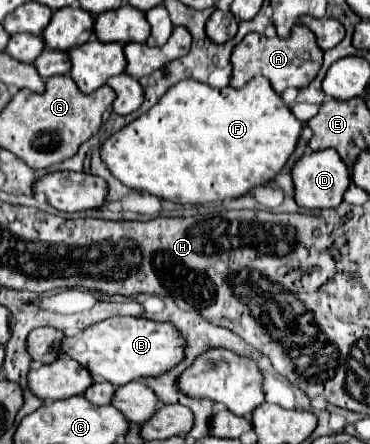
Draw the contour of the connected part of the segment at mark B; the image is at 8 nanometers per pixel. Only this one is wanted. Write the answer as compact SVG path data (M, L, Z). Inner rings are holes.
M113 316L87 326L79 336L63 338L59 352L83 364L83 368L87 368L95 380L107 380L113 386L123 386L131 380L159 376L173 368L183 358L183 344L181 334L167 322L159 324L147 318Z

